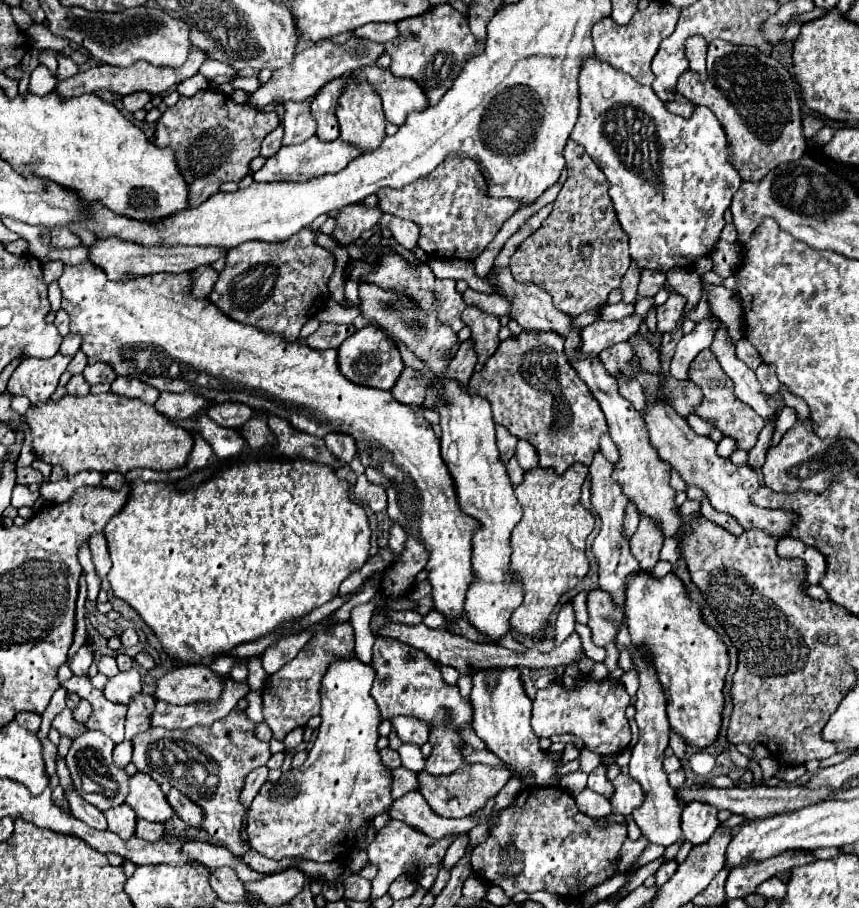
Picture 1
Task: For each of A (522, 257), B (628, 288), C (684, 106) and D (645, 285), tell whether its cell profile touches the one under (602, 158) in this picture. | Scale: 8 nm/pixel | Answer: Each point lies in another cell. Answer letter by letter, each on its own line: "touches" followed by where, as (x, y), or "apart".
A: touches (608, 193)
B: touches (636, 263)
C: touches (678, 114)
D: touches (654, 268)

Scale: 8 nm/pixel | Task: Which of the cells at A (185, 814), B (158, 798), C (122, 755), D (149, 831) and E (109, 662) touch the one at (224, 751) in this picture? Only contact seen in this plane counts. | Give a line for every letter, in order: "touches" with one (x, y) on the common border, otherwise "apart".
A: touches (193, 802)
B: touches (149, 776)
C: touches (132, 749)
D: apart
E: apart

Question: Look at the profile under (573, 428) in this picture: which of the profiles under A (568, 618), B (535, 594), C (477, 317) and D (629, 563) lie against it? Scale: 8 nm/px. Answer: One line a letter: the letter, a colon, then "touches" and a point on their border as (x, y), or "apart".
A: apart
B: touches (565, 471)
C: touches (492, 354)
D: touches (593, 457)

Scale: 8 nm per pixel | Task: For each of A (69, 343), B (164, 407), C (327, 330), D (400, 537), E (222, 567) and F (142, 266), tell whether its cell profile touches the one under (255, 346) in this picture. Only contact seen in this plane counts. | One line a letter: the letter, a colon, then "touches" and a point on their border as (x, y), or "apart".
A: touches (81, 337)
B: touches (187, 391)
C: touches (316, 348)
D: touches (401, 526)
E: touches (262, 409)
F: touches (136, 276)

